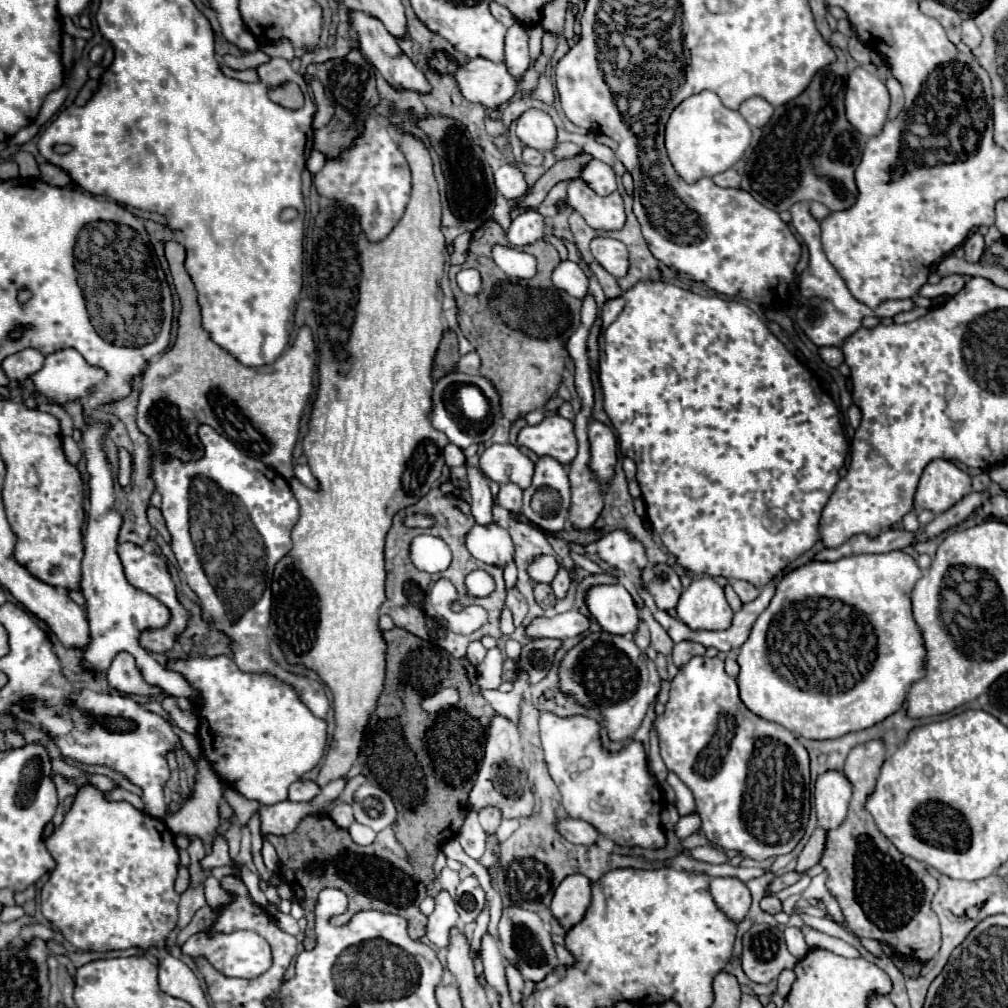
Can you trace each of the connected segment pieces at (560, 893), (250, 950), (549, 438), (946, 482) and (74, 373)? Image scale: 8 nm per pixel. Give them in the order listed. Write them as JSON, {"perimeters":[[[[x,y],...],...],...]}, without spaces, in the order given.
{"perimeters":[[[[578,873],[566,877],[552,899],[550,911],[564,929],[572,929],[580,923],[590,907],[590,881]]],[[[202,931],[202,933],[192,935],[182,945],[182,953],[192,959],[204,957],[222,975],[238,977],[238,979],[256,979],[272,965],[268,941],[254,931],[234,931],[234,933],[214,933],[214,935],[208,935],[206,931]]],[[[548,415],[542,423],[520,429],[518,445],[534,451],[538,457],[552,457],[562,465],[570,465],[578,451],[574,425],[562,415]]],[[[934,459],[926,465],[920,477],[914,503],[918,509],[942,513],[956,505],[970,491],[972,483],[968,473],[946,459]]],[[[62,349],[46,357],[44,367],[30,379],[36,393],[54,399],[58,405],[82,399],[84,389],[92,389],[102,381],[104,373],[84,361],[74,349]]]]}

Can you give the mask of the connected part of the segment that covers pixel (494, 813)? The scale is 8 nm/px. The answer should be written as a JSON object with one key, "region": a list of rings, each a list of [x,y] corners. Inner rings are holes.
{"region":[[[482,809],[480,811],[480,817],[482,817],[482,829],[488,833],[488,835],[492,835],[492,833],[496,833],[496,829],[498,829],[498,825],[500,825],[500,813],[498,813],[498,809]]]}

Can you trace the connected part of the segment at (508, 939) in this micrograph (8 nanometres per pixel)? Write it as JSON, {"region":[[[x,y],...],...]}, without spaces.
{"region":[[[514,905],[504,907],[500,923],[498,923],[498,935],[500,935],[500,949],[506,963],[514,965],[522,973],[522,977],[532,983],[540,983],[546,975],[550,975],[562,965],[556,957],[550,931],[546,929],[544,921],[532,911],[526,911]]]}

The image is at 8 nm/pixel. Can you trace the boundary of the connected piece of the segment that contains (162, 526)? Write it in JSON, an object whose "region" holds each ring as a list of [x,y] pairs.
{"region":[[[148,507],[148,521],[150,521],[150,525],[164,537],[164,541],[166,543],[170,543],[170,533],[168,533],[168,529],[166,529],[166,523],[164,523],[164,517],[162,517],[162,513],[160,513],[160,509],[156,509],[156,507]]]}

